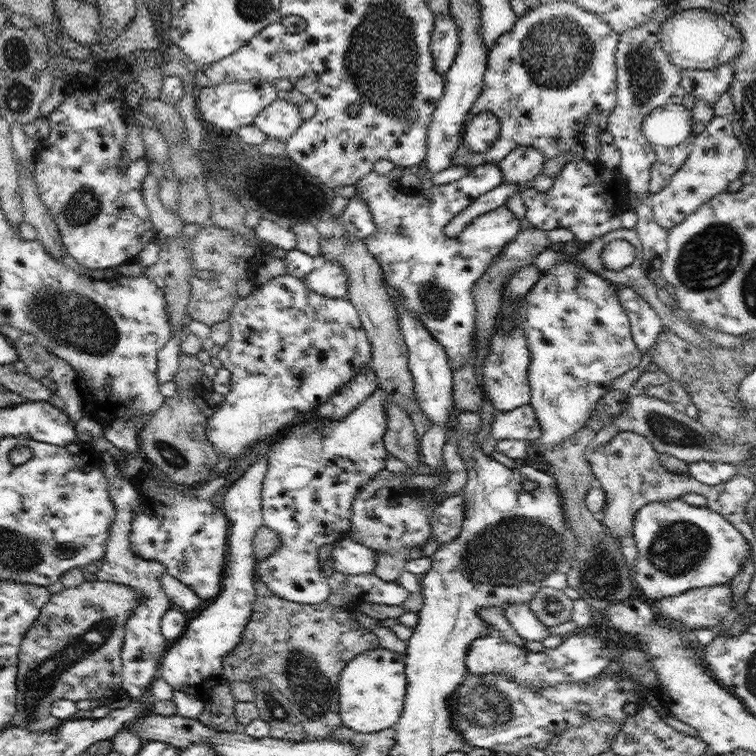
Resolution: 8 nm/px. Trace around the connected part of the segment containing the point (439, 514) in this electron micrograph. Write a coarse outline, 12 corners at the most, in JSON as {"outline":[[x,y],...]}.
{"outline":[[446,497],[432,514],[432,536],[438,546],[458,537],[464,499]]}

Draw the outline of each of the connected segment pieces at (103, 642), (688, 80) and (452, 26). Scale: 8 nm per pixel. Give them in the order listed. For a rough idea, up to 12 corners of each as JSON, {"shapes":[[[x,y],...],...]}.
{"shapes":[[[140,590],[51,595],[18,651],[11,726],[54,732],[60,699],[122,696]],[[729,63],[714,70],[681,69],[680,89],[714,106],[729,89]],[[452,13],[435,14],[430,50],[443,78],[460,48]]]}

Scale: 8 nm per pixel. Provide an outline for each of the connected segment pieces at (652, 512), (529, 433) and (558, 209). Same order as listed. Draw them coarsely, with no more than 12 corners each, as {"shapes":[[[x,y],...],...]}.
{"shapes":[[[649,502],[632,580],[652,600],[730,584],[752,551],[708,506]],[[530,403],[495,416],[496,440],[537,441],[542,428]],[[576,158],[542,198],[521,198],[545,231],[592,242],[623,227],[626,178]]]}

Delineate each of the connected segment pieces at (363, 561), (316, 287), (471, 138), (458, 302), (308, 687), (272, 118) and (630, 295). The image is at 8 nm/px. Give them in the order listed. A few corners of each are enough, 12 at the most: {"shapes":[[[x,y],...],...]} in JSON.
{"shapes":[[[346,536],[333,544],[329,560],[349,576],[374,572],[372,548]],[[325,261],[304,278],[307,288],[347,299],[348,275],[338,261]],[[482,111],[465,125],[463,140],[472,153],[496,142],[498,117]],[[496,163],[403,192],[355,184],[387,287],[453,371],[475,348],[474,283],[520,219],[490,210],[444,227],[501,185]],[[254,578],[256,602],[224,659],[260,675],[307,739],[342,725],[340,673],[380,646],[352,611],[303,605]],[[274,99],[252,122],[287,141],[303,123],[298,106]],[[632,287],[620,303],[636,347],[651,356],[663,323]]]}

